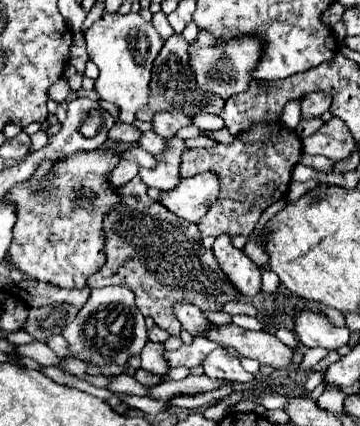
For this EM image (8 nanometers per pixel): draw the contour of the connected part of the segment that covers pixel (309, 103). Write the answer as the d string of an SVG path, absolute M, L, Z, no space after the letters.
M311 93L301 99L301 117L321 117L331 105L331 97L327 93Z

